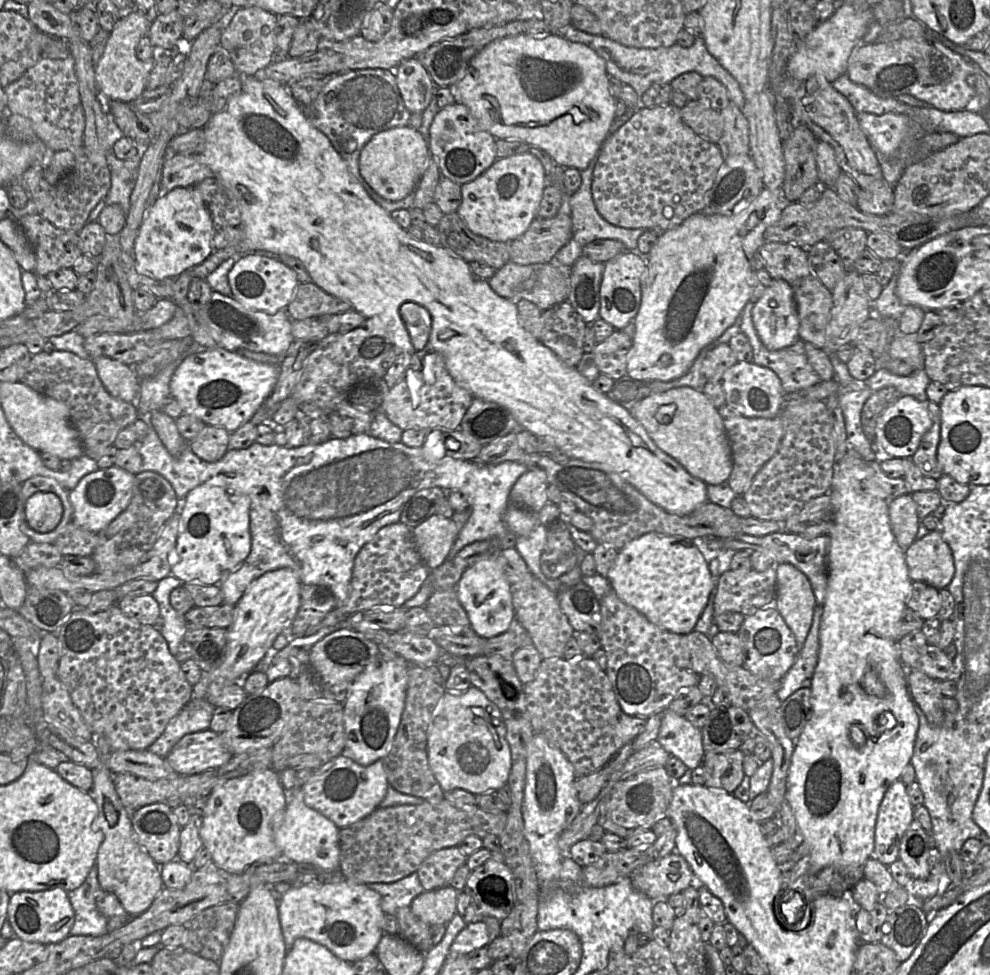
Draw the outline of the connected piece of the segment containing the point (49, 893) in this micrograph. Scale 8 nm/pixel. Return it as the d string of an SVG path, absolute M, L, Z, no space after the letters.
M53 888L42 891L20 891L10 894L7 908L9 921L14 936L27 942L44 945L57 943L69 935L74 923L75 912L66 890Z

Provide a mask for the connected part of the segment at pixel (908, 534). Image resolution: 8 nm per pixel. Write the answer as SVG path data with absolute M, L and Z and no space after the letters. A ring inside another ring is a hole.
M902 494L889 501L889 518L899 546L906 550L916 540L920 523L917 506L911 494Z

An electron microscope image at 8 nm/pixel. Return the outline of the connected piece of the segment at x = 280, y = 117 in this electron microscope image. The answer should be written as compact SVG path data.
M254 75L241 76L241 81L241 90L229 100L223 110L212 115L205 125L205 145L202 152L204 162L211 169L213 176L219 178L233 192L238 202L243 226L243 239L238 244L239 254L245 255L250 252L264 250L295 257L304 265L311 277L311 282L332 296L348 302L352 310L359 312L365 319L372 321L376 327L380 328L392 345L408 354L412 354L416 350L411 344L411 337L400 316L400 306L405 302L414 302L424 307L431 316L431 329L428 343L423 352L435 351L440 353L444 358L446 369L457 384L467 389L473 397L495 402L507 408L518 423L518 429L525 429L536 436L551 436L560 450L569 458L600 464L605 469L618 474L648 500L669 513L689 514L697 506L707 502L706 483L693 477L680 463L663 452L627 409L609 399L606 394L598 392L575 367L564 364L548 347L525 330L519 323L515 302L496 294L487 280L477 278L470 270L468 263L462 258L450 253L442 246L432 246L425 243L423 239L418 241L408 236L406 230L401 229L390 217L390 213L373 201L363 187L351 176L329 139L307 120L303 108L294 99L286 85Z

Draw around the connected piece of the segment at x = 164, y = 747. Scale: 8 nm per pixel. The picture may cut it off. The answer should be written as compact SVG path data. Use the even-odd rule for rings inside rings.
M191 699L166 725L163 733L147 750L166 758L186 734L209 728L214 707L205 699Z

